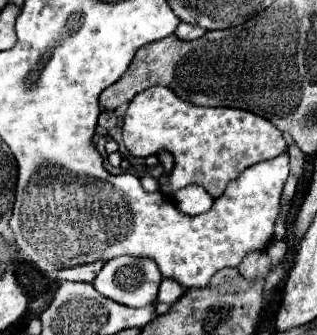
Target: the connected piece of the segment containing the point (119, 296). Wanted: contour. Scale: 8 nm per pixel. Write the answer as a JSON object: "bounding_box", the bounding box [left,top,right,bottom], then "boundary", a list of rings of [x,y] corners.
{"bounding_box":[92,256,162,306],"boundary":[[[118,256],[116,260],[110,260],[104,264],[104,268],[100,270],[100,274],[96,276],[96,280],[92,282],[94,288],[118,302],[118,304],[126,304],[126,306],[148,306],[156,302],[156,294],[158,294],[158,286],[162,282],[162,274],[156,266],[156,262],[152,262],[150,258],[132,258],[132,256]]]}

